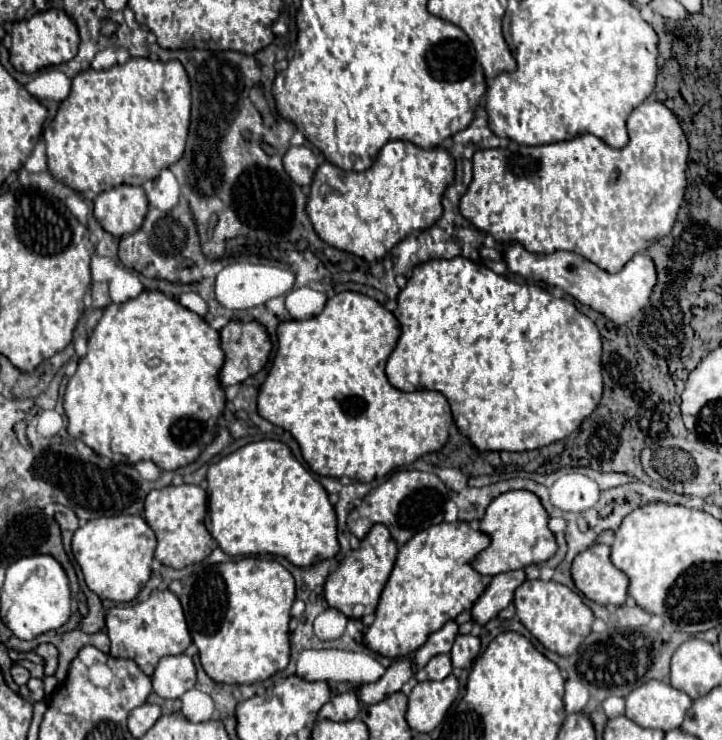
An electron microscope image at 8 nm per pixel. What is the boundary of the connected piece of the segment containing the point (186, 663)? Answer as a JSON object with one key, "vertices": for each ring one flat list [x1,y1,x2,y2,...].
{"vertices":[[186,654,164,656,152,674,154,692,162,698,180,698,186,690,194,688,194,684,196,668,192,658]]}

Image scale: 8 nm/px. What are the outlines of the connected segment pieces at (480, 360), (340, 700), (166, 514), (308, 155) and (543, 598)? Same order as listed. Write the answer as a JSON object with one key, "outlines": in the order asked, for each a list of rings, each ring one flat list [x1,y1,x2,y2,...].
{"outlines":[[[458,256,454,260,428,260,414,268,406,288,398,294,398,308,394,310,394,316,400,322,402,334,386,362,388,382,402,392,412,392,412,390,422,390,422,388,442,392,452,408,454,424,466,438,470,438,470,442,480,452,490,452,490,450,526,452,526,450,544,448,548,444,564,440,582,424,582,420,586,416,590,416,594,412,594,408,600,402,600,396,602,396,602,364,600,364,602,342,600,342,596,324,582,312,578,312,572,302,568,302,564,298,554,298,550,292,546,292,540,286,512,282,506,276,500,276,500,274,492,272,490,268,476,264,472,260,466,260,462,256]],[[356,692,332,694,332,698,322,706,318,716,330,718,330,720,354,720,360,708,362,708,362,704,360,704]],[[182,484,166,486,162,490,152,490,144,502,144,518,154,530,158,546,154,558,170,568,184,568,196,562,202,562,210,556,214,540,204,526,204,516,208,508,208,496,200,486]],[[298,146,298,148,288,148,288,152,284,154,284,168,286,174,298,186,308,186,312,182,314,170,318,168,318,162,308,146]],[[526,580,514,594,516,616,528,628,528,632,546,648,560,656,572,656,582,640,590,634,594,614,584,600,570,588,554,580]]]}

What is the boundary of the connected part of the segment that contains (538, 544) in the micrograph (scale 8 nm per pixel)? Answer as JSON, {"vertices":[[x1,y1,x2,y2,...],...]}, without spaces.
{"vertices":[[510,490,504,492,502,496,498,496,488,508,484,518,480,520,480,532,484,532,486,536,490,536,490,546,484,548,472,562,472,568,482,574,482,576,496,576,500,572,510,572,510,570,518,570,518,568,526,568,530,564,542,564,548,558,554,556,556,552,556,540,554,534,548,530,548,514,542,508,540,500,536,494,528,492,528,490]]}

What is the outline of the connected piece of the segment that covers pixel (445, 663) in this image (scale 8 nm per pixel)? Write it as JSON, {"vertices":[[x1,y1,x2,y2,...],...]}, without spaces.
{"vertices":[[448,654,434,656,424,668,416,670,416,680,444,680,452,672,452,662]]}

